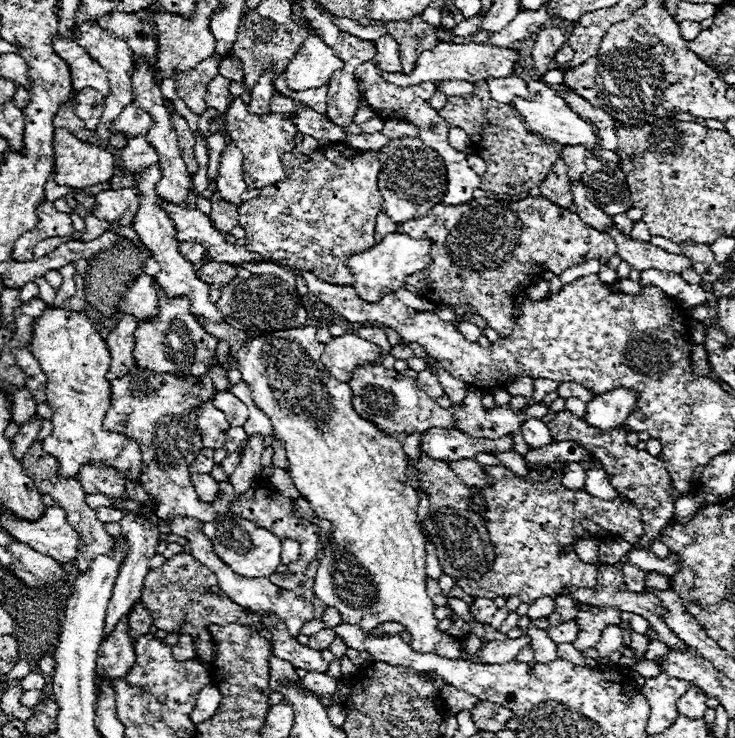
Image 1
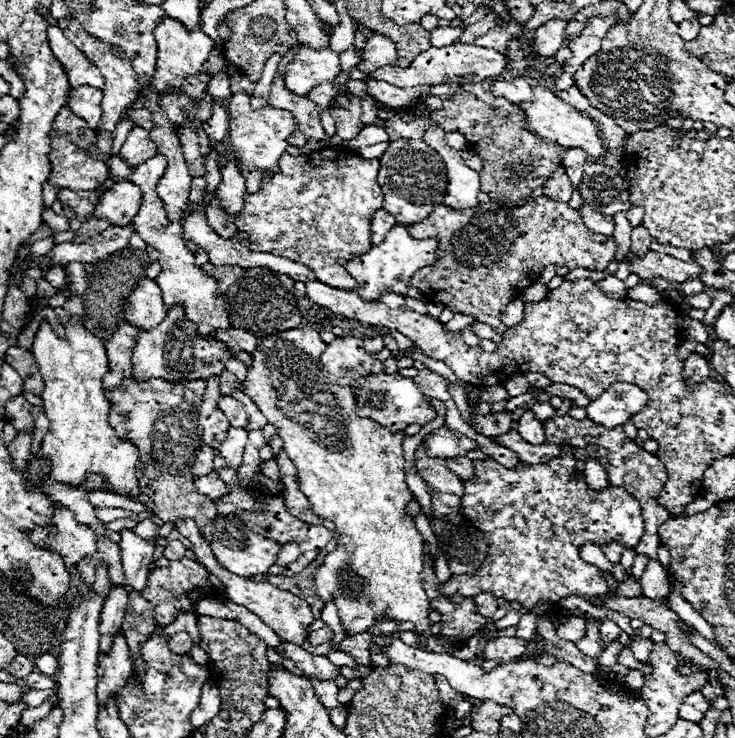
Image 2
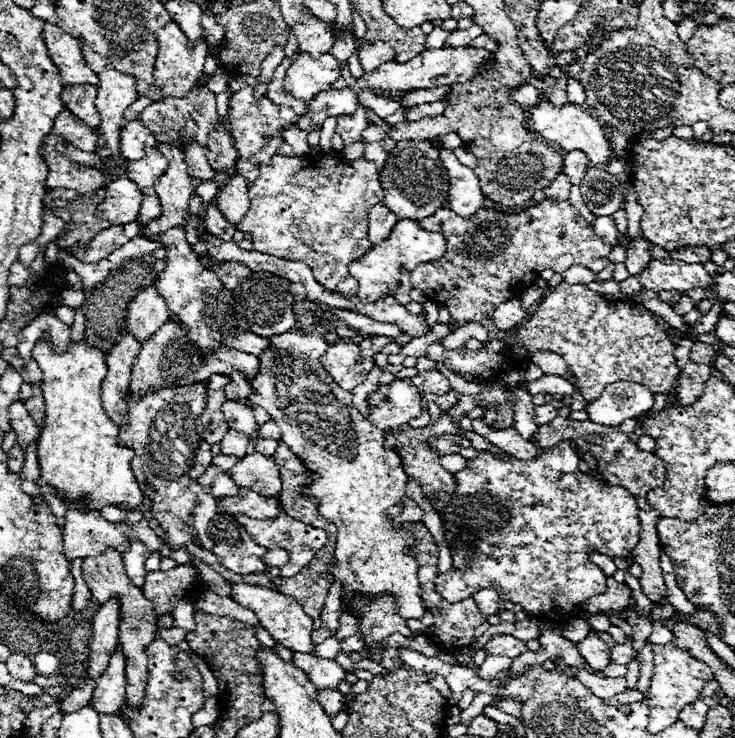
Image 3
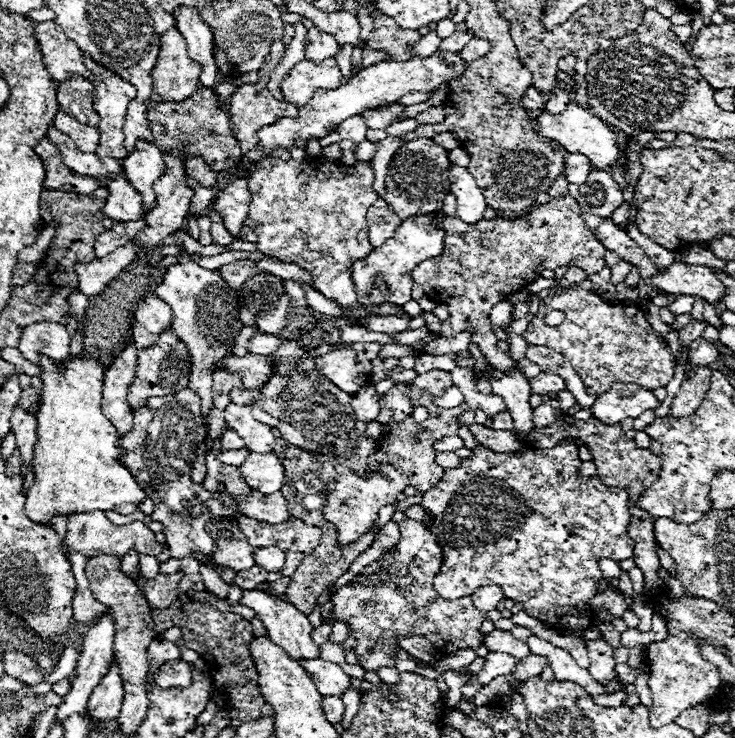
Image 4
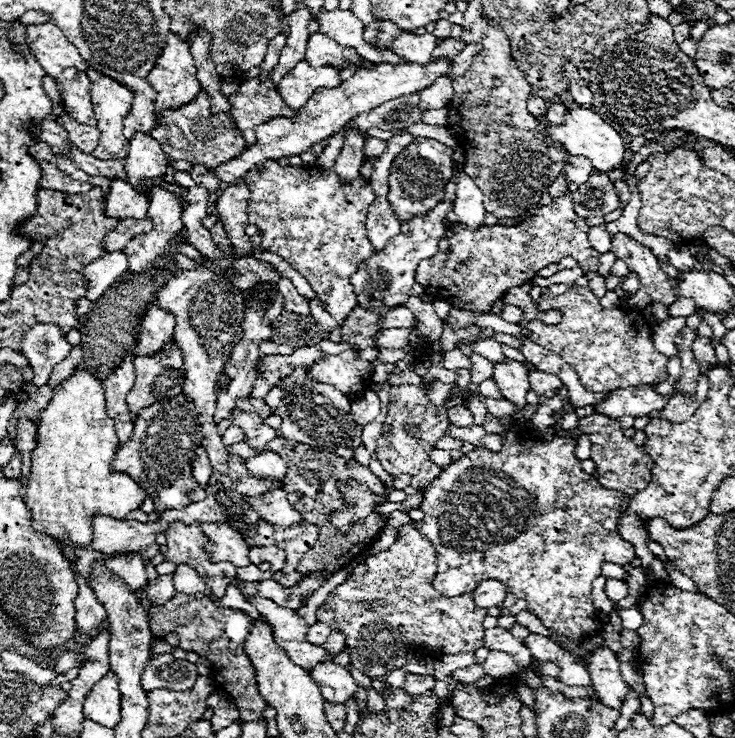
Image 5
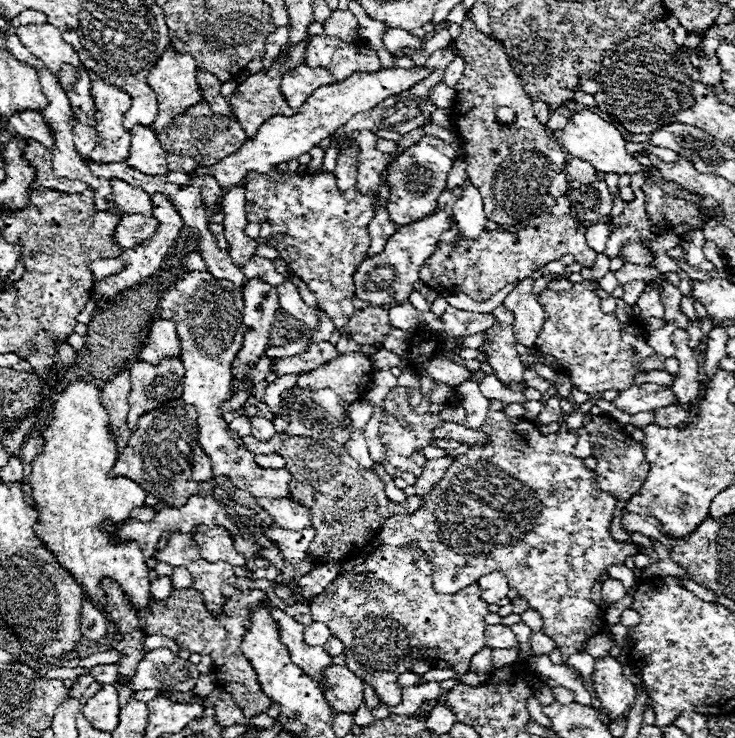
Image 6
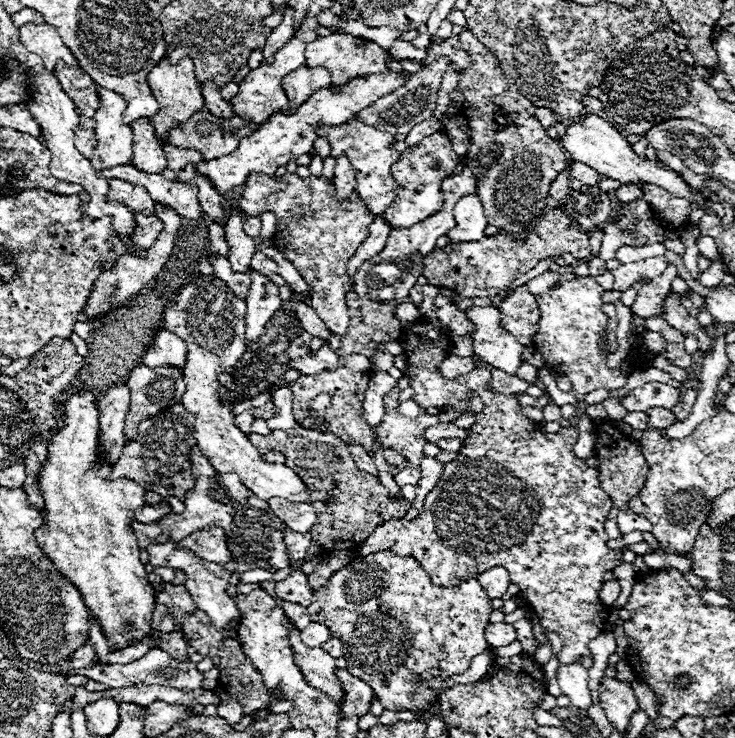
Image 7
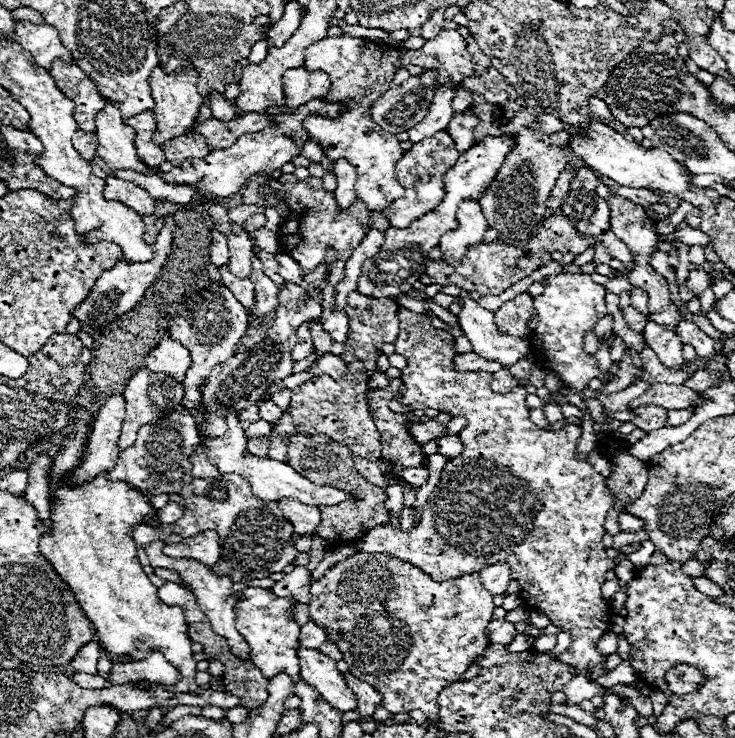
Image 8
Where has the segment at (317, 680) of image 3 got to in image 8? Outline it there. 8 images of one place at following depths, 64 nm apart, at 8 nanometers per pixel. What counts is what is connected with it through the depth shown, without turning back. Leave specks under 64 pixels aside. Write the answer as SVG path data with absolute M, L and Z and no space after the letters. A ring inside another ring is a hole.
M344 672L344 680L346 680L348 688L354 692L354 696L358 700L358 706L352 712L348 712L348 714L344 712L342 720L344 722L350 722L350 720L358 720L358 718L372 716L374 708L380 706L380 702L382 702L382 694L376 692L368 682L362 682L356 676L352 676L350 672Z

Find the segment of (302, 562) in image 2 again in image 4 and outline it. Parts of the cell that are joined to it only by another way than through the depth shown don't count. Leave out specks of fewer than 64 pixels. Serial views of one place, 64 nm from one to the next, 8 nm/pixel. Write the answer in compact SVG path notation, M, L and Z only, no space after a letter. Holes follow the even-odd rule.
M238 516L236 522L254 548L276 546L286 552L286 566L280 570L282 576L292 576L296 568L302 564L302 560L322 540L320 528L308 526L296 518L290 518L282 524L266 524L266 522L256 522L252 518L246 518L246 516Z

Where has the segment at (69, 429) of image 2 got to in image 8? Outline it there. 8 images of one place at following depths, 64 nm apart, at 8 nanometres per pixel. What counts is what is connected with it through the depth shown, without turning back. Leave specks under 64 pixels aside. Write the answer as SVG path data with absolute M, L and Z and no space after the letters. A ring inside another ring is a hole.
M74 406L72 418L72 434L64 438L60 454L54 456L50 468L50 500L56 498L56 502L50 504L50 534L42 534L40 552L72 588L80 608L96 628L98 642L108 654L132 654L132 660L142 660L158 650L166 660L176 664L184 676L182 682L168 688L172 692L200 692L202 688L194 682L196 660L192 658L192 640L182 610L158 602L156 586L150 584L136 556L132 532L136 524L142 524L142 516L154 512L148 498L122 480L106 480L106 472L82 486L70 488L60 484L60 480L82 462L92 432L92 416L84 406Z

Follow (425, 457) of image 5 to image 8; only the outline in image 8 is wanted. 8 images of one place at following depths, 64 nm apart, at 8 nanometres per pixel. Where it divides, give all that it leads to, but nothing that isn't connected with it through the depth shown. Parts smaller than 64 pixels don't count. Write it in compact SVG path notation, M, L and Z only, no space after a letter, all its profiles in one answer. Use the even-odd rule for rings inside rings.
M392 378L388 388L376 390L372 394L372 398L368 398L370 406L376 408L374 424L380 432L380 440L382 440L382 458L394 460L396 472L402 468L420 468L422 466L422 460L424 460L422 444L418 444L410 436L408 426L410 426L410 422L426 422L426 416L406 418L406 416L394 414L390 410L390 402L396 398L396 392L398 392L398 380L400 378Z

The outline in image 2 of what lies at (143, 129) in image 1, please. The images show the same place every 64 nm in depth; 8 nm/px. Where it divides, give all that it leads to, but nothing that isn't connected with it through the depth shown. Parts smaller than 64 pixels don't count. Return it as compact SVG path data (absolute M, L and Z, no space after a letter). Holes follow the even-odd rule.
M128 108L128 112L122 116L122 120L126 116L132 118L132 124L134 126L140 126L140 128L146 128L146 130L152 130L154 128L154 122L152 122L152 116L150 116L150 110L148 108L140 108L140 110Z

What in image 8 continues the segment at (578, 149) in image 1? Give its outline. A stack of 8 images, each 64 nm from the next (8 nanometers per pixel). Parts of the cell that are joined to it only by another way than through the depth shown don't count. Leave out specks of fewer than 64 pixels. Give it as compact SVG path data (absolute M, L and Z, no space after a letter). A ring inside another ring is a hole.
M586 166L576 168L574 174L576 174L576 178L580 180L582 188L586 188L586 190L596 190L596 186L600 184L600 178L598 178L590 168L586 168Z

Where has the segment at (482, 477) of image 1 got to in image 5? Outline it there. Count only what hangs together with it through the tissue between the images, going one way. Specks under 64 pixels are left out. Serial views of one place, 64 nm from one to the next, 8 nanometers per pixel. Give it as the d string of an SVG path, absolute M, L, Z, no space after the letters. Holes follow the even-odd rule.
M434 448L434 450L430 452L430 460L432 460L434 464L442 466L442 468L446 468L446 466L450 466L450 464L454 462L452 456L450 456L450 452L446 452L446 450L438 450L438 448Z

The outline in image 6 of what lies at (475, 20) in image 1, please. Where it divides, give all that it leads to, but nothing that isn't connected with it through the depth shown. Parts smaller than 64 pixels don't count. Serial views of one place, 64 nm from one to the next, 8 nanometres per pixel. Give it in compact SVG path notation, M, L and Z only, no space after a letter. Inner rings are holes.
M390 28L382 34L382 42L384 46L388 48L390 54L396 54L398 50L402 48L414 48L414 50L422 50L426 44L418 38L418 36L412 36L410 32L406 30L400 30L400 28Z

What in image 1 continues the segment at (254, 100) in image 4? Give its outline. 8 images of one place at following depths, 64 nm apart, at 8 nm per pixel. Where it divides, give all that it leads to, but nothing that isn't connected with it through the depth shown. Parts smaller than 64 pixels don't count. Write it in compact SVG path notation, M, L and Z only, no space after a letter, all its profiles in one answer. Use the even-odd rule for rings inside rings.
M236 98L230 102L228 112L224 116L224 126L226 126L226 134L232 140L232 144L236 144L242 154L244 154L244 180L246 184L254 184L256 188L264 188L270 184L276 184L278 180L284 178L284 170L282 170L282 162L280 156L284 152L292 152L294 150L294 136L296 136L296 128L294 124L290 124L290 120L276 116L276 114L266 114L266 116L256 116L248 112L248 106L242 98Z

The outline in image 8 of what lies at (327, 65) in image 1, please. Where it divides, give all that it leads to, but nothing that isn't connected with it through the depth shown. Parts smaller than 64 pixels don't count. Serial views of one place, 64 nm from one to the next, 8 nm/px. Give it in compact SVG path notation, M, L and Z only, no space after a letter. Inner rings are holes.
M304 66L284 72L282 86L286 94L286 106L282 112L294 112L298 106L310 102L312 98L322 98L330 90L330 78L326 72L310 72Z

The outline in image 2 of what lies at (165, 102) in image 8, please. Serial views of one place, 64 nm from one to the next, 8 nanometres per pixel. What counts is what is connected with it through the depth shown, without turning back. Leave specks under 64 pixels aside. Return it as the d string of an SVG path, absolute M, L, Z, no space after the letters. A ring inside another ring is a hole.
M168 16L164 20L160 20L160 24L154 32L154 38L158 44L158 60L156 60L156 72L152 76L152 90L158 94L164 94L164 88L168 84L180 92L182 80L186 76L196 74L202 68L202 64L208 60L210 52L214 50L214 40L202 32L202 24L198 24L198 28L194 32L190 32L184 28L182 22L168 18Z

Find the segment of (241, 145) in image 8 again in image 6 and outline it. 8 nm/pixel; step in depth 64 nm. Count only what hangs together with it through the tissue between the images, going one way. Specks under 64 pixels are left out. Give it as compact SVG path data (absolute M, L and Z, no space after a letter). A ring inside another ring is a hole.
M426 66L408 68L408 70L406 68L380 68L378 72L354 72L352 76L348 76L346 80L342 80L334 86L318 88L318 92L314 92L314 96L310 96L310 100L306 100L306 104L302 104L302 108L294 116L288 116L288 118L274 116L274 118L266 120L258 128L256 136L252 140L246 140L238 152L220 160L214 166L200 166L200 168L196 168L196 172L214 176L222 188L232 188L232 186L242 184L242 180L246 178L246 174L250 170L268 174L280 162L298 158L298 156L306 154L310 148L318 146L324 138L328 138L340 126L344 126L354 114L366 112L366 110L378 106L382 100L396 96L398 92L404 92L406 88L412 88L414 84L428 78L430 74L432 74L432 70Z

